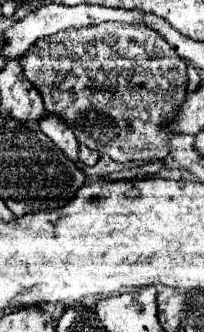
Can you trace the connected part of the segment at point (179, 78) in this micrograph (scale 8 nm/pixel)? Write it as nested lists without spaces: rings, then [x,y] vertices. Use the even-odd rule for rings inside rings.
[[[107,21],[105,25],[89,25],[89,27],[81,27],[81,29],[67,29],[67,31],[61,31],[61,33],[55,33],[51,37],[43,37],[37,41],[37,45],[33,45],[33,49],[29,49],[29,53],[25,53],[25,57],[19,59],[21,61],[21,69],[23,69],[23,75],[33,83],[33,87],[41,93],[41,99],[45,103],[45,109],[47,113],[55,113],[59,115],[75,133],[77,141],[81,145],[87,145],[89,149],[93,151],[99,151],[99,153],[105,153],[109,155],[111,159],[115,161],[121,161],[121,163],[127,163],[127,161],[161,161],[163,157],[169,155],[169,135],[161,129],[161,123],[167,123],[171,121],[171,117],[175,115],[181,99],[185,99],[187,91],[185,91],[185,85],[187,85],[187,63],[175,53],[173,47],[169,47],[169,43],[159,35],[155,33],[153,29],[149,27],[141,27],[141,25],[125,25],[125,23],[119,23],[119,21]]]

